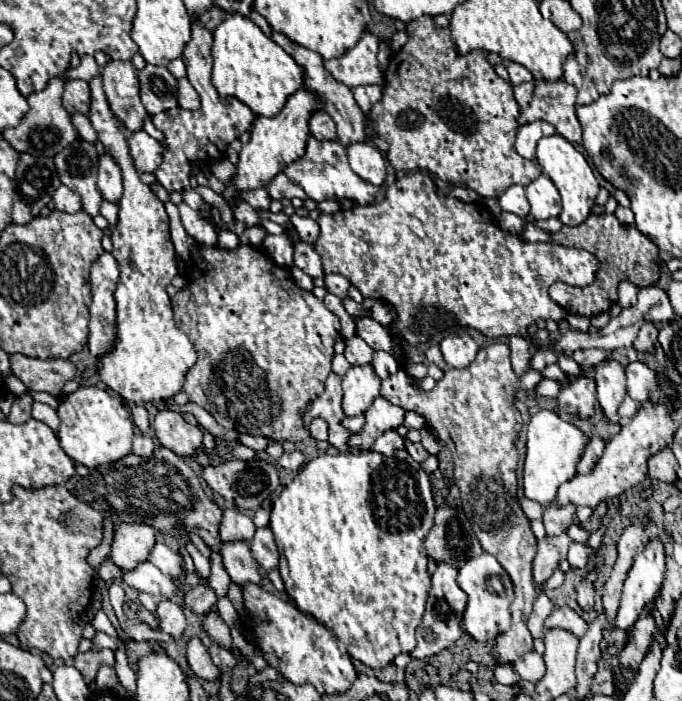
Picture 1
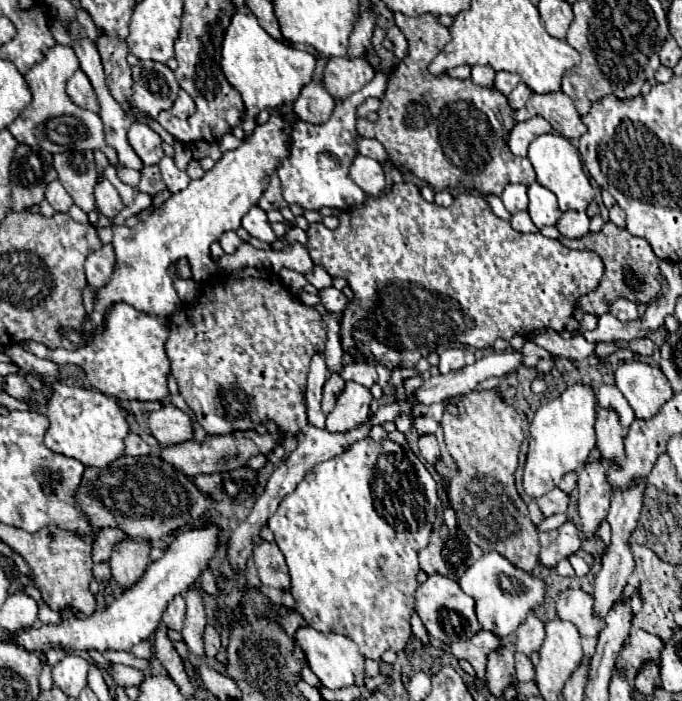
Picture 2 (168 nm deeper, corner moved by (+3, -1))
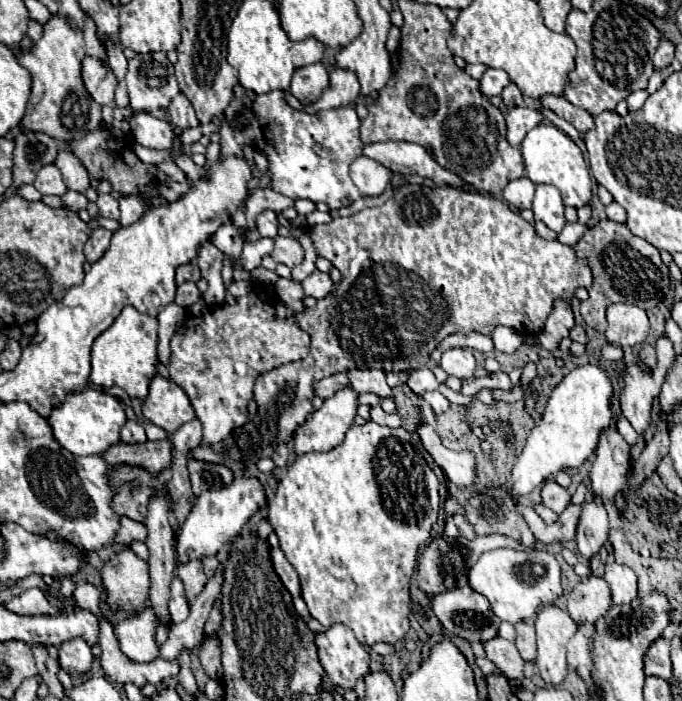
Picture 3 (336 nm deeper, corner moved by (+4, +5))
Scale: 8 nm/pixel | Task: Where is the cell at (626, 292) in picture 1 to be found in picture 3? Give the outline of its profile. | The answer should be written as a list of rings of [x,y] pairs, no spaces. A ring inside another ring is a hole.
[[[615,303],[607,307],[607,331],[605,337],[609,343],[619,347],[633,347],[643,343],[649,333],[647,313],[637,305]]]

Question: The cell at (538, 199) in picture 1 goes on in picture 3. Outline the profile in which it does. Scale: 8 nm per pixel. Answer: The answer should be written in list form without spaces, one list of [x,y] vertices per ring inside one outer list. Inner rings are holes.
[[[537,185],[535,199],[533,199],[533,213],[535,213],[537,221],[543,221],[549,229],[559,233],[563,229],[563,225],[567,223],[563,209],[565,209],[565,205],[561,201],[557,187]]]

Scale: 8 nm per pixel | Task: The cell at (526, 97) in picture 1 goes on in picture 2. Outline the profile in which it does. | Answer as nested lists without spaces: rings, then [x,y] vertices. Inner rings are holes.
[[[518,83],[518,85],[516,85],[516,89],[508,95],[510,107],[512,107],[512,109],[522,109],[522,107],[526,105],[526,101],[528,101],[528,97],[530,97],[530,95],[532,95],[530,87],[528,87],[526,83]]]

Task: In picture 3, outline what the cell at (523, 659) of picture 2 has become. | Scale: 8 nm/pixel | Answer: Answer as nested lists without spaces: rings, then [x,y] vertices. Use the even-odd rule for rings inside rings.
[[[495,637],[485,643],[485,657],[495,663],[495,667],[507,679],[521,679],[523,677],[523,659],[515,647],[515,643]]]

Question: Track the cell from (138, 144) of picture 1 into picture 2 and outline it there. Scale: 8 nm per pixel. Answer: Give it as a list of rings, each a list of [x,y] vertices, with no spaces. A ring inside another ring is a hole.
[[[134,121],[128,131],[128,141],[144,165],[156,165],[164,157],[162,139],[148,125]]]

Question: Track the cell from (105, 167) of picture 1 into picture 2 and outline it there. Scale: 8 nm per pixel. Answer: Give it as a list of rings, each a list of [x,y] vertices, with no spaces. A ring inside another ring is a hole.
[[[100,179],[96,183],[96,209],[102,215],[106,215],[108,219],[116,217],[124,209],[124,203],[122,203],[116,187],[108,179]]]

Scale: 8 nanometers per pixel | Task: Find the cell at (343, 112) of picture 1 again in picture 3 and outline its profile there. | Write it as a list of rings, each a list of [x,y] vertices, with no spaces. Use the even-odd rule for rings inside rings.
[[[385,141],[385,143],[371,143],[363,147],[363,155],[369,159],[379,161],[391,171],[401,171],[405,175],[419,175],[429,177],[437,185],[451,185],[457,189],[467,189],[467,183],[451,173],[449,169],[443,169],[427,149],[415,143],[397,143],[397,141]]]

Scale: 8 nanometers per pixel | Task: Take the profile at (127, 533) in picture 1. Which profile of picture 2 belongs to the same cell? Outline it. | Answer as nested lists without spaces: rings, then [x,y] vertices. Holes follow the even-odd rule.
[[[126,537],[120,543],[116,543],[112,557],[108,561],[116,583],[124,589],[134,585],[150,563],[148,555],[150,555],[150,543],[144,539]]]

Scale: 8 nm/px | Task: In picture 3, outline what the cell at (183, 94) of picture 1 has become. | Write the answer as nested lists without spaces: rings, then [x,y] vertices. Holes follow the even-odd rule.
[[[179,93],[179,95],[171,101],[167,113],[169,113],[169,119],[171,119],[181,131],[199,125],[197,117],[195,117],[195,111],[193,111],[193,105],[189,103],[189,99],[187,99],[183,93]]]

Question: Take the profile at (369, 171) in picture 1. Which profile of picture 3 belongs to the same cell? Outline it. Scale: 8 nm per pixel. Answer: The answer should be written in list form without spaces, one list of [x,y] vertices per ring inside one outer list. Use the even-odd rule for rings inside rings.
[[[361,155],[351,163],[351,179],[363,197],[377,197],[391,181],[391,171],[381,163]]]

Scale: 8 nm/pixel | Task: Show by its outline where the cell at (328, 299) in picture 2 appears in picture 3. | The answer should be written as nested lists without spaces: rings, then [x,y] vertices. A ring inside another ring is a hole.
[[[315,271],[315,273],[311,273],[311,275],[301,283],[301,287],[303,287],[303,293],[305,293],[305,295],[315,297],[315,299],[321,299],[321,297],[325,297],[327,293],[331,293],[333,281],[331,281],[329,273]]]

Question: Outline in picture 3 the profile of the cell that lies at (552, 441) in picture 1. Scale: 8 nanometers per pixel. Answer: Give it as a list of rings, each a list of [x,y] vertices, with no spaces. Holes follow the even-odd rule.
[[[587,363],[569,371],[563,381],[553,389],[543,419],[533,427],[531,435],[527,437],[527,445],[521,451],[507,481],[509,493],[517,499],[543,485],[543,481],[551,479],[559,469],[579,467],[597,449],[601,431],[615,423],[611,399],[613,383],[605,369]]]

